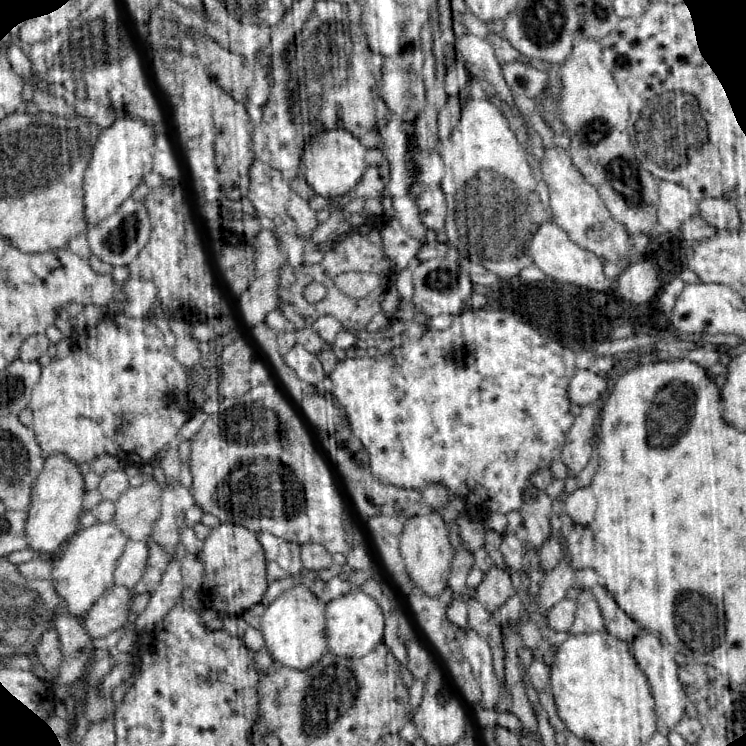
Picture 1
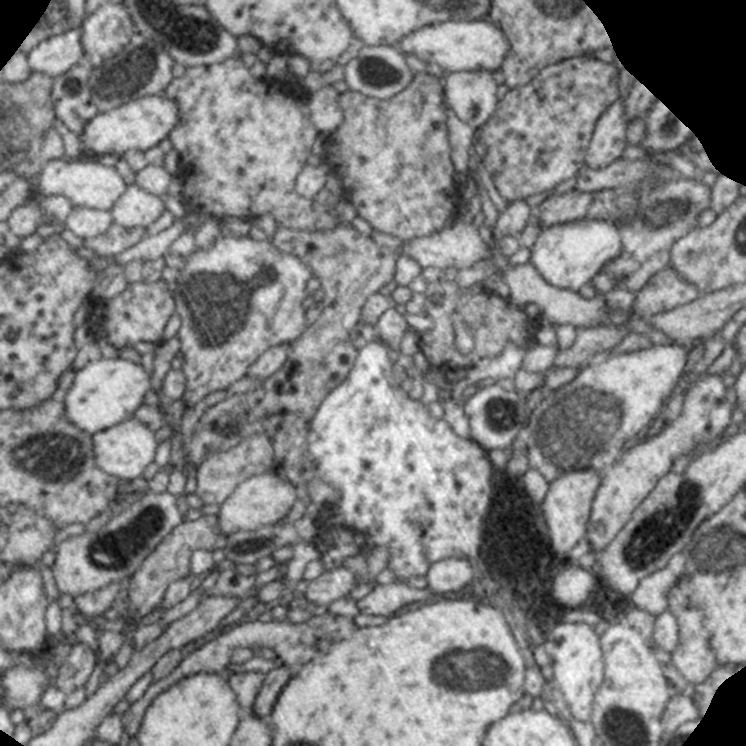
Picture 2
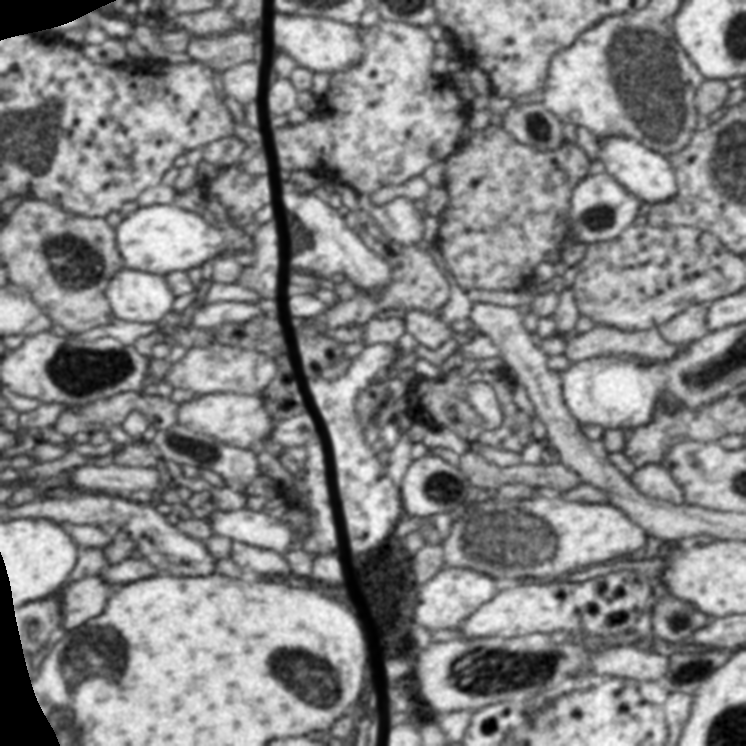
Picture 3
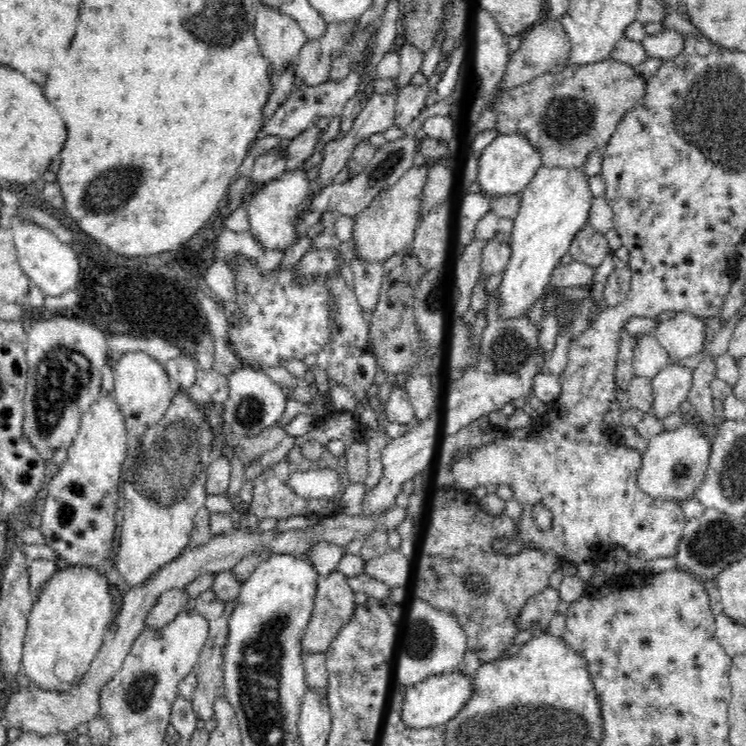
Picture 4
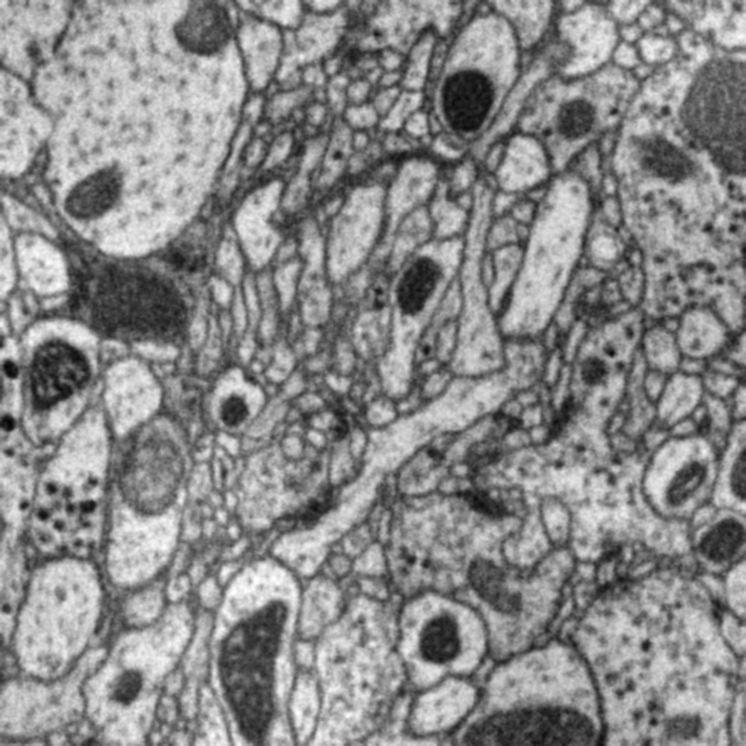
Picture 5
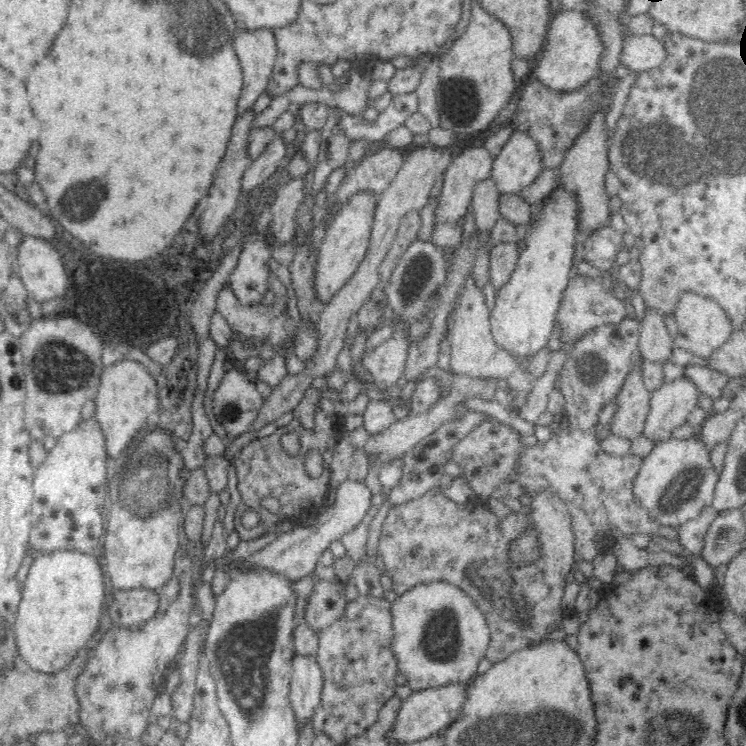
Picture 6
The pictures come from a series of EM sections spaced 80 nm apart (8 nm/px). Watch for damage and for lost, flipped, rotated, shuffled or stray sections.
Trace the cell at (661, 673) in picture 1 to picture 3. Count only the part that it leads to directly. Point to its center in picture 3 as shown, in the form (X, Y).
(85, 599)

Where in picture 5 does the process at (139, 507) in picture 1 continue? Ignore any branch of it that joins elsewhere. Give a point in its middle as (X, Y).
(659, 345)

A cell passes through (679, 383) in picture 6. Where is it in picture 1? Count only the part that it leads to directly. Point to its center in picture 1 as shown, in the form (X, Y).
(80, 576)

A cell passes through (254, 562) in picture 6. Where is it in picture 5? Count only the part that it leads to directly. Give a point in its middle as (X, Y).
(305, 548)

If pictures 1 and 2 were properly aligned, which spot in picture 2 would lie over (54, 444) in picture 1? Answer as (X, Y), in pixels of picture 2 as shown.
(169, 101)

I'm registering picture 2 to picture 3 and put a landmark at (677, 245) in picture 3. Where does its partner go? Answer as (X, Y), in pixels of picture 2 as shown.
(551, 90)

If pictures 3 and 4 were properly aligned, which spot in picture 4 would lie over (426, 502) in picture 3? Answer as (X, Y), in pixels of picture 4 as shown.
(243, 392)

